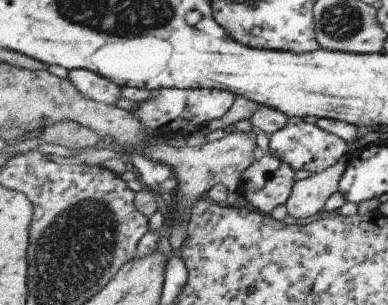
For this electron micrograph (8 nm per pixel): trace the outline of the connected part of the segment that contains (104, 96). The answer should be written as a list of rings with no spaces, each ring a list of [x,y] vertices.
[[[74,69],[68,72],[69,79],[88,98],[93,98],[111,105],[125,103],[123,86],[112,82],[100,73],[88,69]]]

